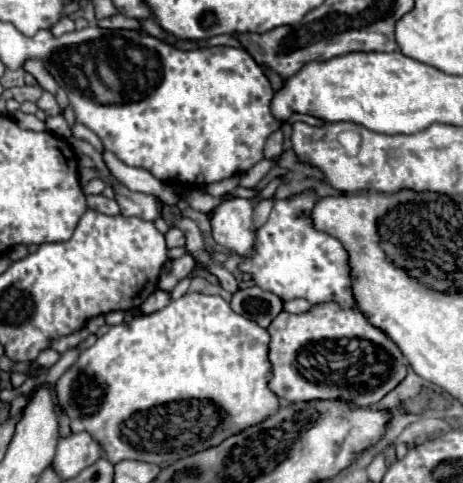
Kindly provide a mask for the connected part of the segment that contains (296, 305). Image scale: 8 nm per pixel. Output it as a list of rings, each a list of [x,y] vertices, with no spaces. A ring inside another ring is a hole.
[[[296,298],[296,300],[290,300],[290,302],[284,302],[284,308],[292,314],[302,314],[302,312],[308,312],[312,308],[312,304],[302,300],[302,298]]]

